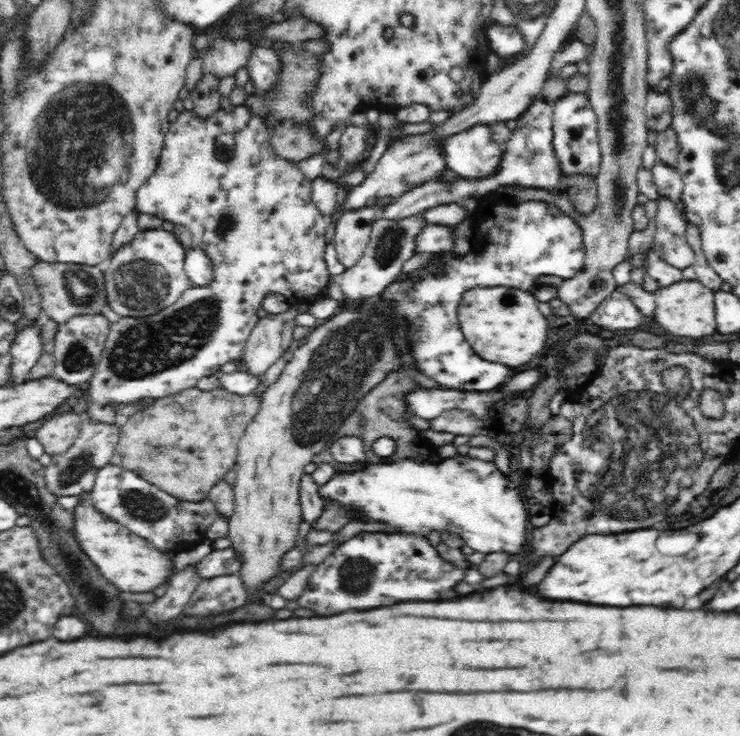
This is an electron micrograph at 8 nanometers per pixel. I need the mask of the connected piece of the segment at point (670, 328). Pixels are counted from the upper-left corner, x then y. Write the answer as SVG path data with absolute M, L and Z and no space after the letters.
M680 280L668 287L659 288L656 297L654 321L668 334L680 337L703 338L716 331L715 290L698 280Z

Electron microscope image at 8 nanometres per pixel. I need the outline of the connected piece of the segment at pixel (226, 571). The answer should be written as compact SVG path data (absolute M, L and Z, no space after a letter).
M232 548L215 550L193 565L197 578L210 580L216 576L238 575L240 563Z

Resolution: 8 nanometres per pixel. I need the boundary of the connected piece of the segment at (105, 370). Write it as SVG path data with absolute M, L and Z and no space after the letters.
M246 105L234 107L231 111L225 111L220 108L208 118L198 118L191 110L183 110L179 113L176 120L170 124L170 131L165 137L165 144L162 154L159 156L158 168L156 172L140 186L135 193L136 214L152 214L157 219L157 223L172 222L172 224L181 224L186 226L193 236L193 248L202 249L214 263L215 282L207 288L198 288L192 286L188 288L180 300L175 301L172 305L163 308L160 312L152 316L145 317L129 317L120 318L118 322L111 322L108 327L108 336L105 342L104 350L94 372L89 381L88 388L88 408L85 411L91 422L97 424L120 423L122 419L116 414L114 404L130 404L130 402L138 403L142 398L160 399L183 390L194 388L198 384L200 378L212 376L220 373L220 368L226 362L235 361L239 363L242 359L245 344L250 336L252 327L259 319L257 312L262 308L262 300L268 294L282 294L286 298L293 297L305 298L318 294L332 284L332 274L328 270L324 252L327 242L326 229L332 226L331 216L324 215L311 199L311 182L300 170L298 163L288 162L278 158L270 147L270 126L264 123L262 117L254 115Z

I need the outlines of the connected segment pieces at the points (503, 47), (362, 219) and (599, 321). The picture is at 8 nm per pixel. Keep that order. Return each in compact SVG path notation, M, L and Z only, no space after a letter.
M492 20L486 30L486 39L492 52L501 58L520 53L526 46L522 34L515 27Z
M368 207L343 213L335 225L334 247L346 268L354 266L367 247L372 224L381 218L382 209Z
M621 288L614 289L589 317L602 330L616 331L638 328L646 322L636 303Z

